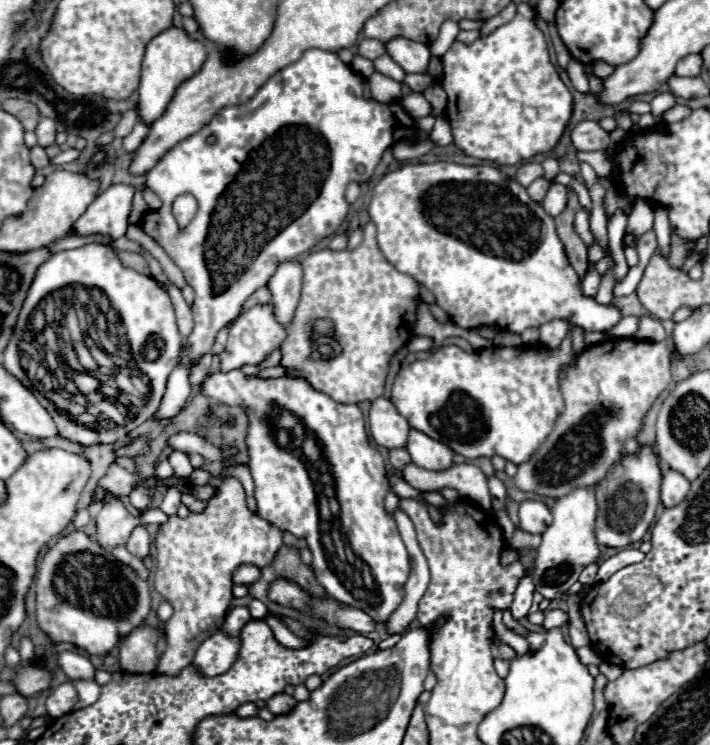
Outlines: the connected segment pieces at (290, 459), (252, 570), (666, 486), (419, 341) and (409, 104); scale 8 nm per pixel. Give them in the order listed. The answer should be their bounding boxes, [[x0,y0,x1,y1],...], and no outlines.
[[201,370,409,622],[233,564,261,584],[661,468,689,506],[407,336,433,352],[401,92,431,118]]

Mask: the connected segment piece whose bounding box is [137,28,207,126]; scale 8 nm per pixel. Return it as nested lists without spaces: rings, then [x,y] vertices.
[[[167,28],[159,36],[155,36],[145,52],[143,60],[143,72],[141,72],[141,84],[139,84],[139,104],[137,114],[139,118],[151,126],[157,118],[161,118],[175,96],[175,90],[179,84],[195,76],[203,62],[207,60],[207,50],[201,42],[193,42],[183,28]]]

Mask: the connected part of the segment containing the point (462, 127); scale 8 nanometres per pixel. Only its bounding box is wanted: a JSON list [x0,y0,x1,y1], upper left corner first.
[441,4,573,166]

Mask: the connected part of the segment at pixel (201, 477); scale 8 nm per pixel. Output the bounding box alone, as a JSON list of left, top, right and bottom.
[189,468,213,486]

